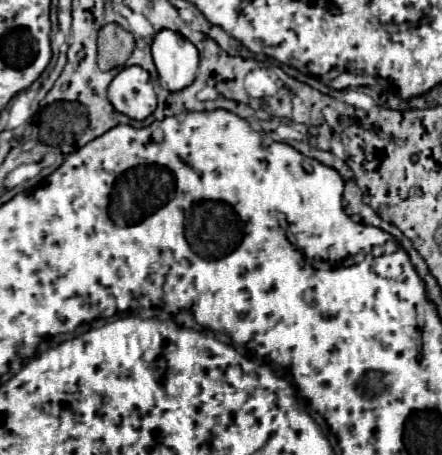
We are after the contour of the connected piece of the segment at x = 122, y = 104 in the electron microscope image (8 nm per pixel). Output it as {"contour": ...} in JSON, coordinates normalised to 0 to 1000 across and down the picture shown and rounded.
{"contour":[[[319,145],[278,149],[247,185],[247,224],[256,237],[301,264],[328,264],[355,233],[355,211],[337,163]]]}

